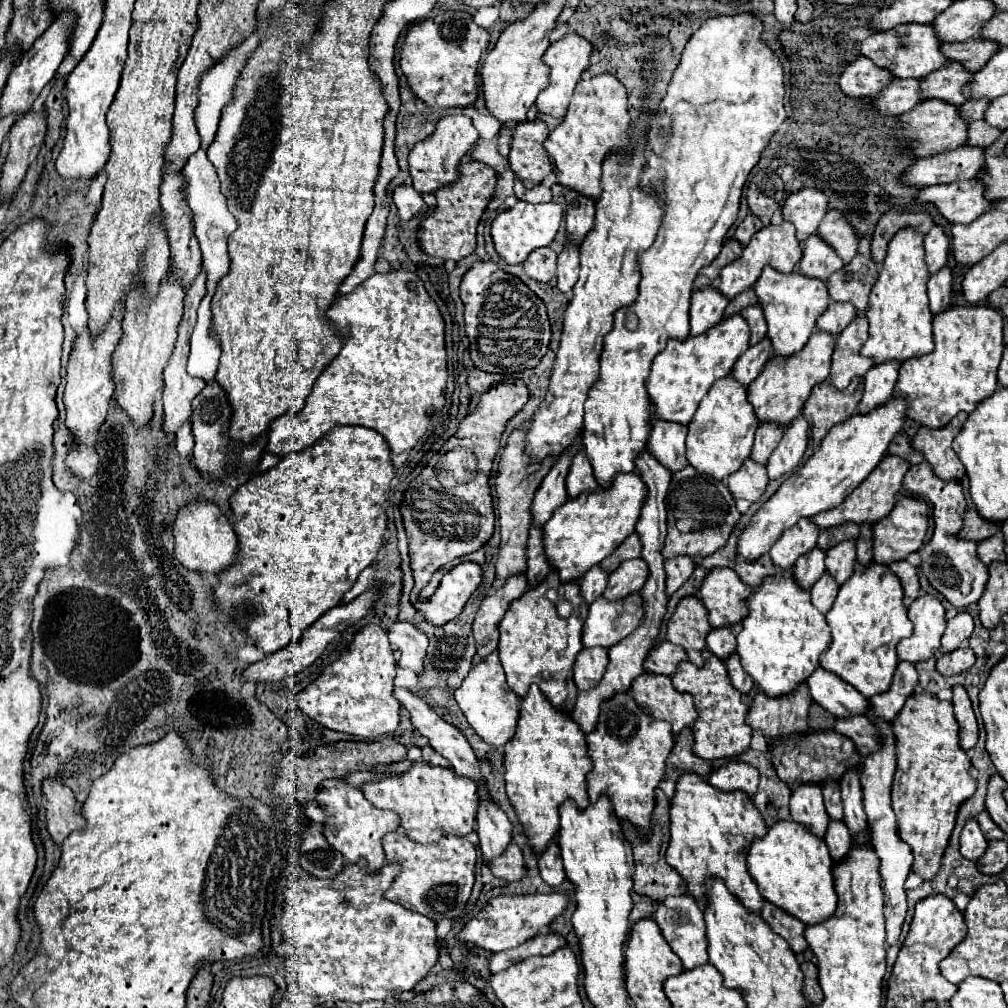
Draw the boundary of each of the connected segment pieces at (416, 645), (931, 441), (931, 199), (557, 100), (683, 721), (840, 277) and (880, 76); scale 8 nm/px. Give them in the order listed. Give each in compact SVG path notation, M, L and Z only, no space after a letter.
M397 620L387 628L387 636L389 636L389 642L401 652L399 664L419 674L423 670L423 658L429 644L425 634L417 630L413 624Z
M961 412L941 430L929 430L921 426L917 436L911 442L913 450L923 454L933 474L945 482L961 480L965 476L965 468L961 468L961 462L957 462L957 456L953 454L953 448L951 448L951 442L963 428L965 420L967 420L967 414Z
M973 178L965 182L921 188L915 202L931 204L951 224L969 224L991 206L991 202L983 198L983 192L985 186Z
M567 34L559 42L553 42L547 48L547 52L543 54L543 62L549 66L549 86L535 100L535 106L541 114L549 114L553 118L563 118L565 116L567 106L569 106L571 96L573 96L573 90L575 90L583 70L589 66L591 50L593 50L593 46L577 34Z
M645 672L641 678L633 680L631 692L637 706L651 718L669 722L675 736L683 728L691 726L697 718L693 698L689 694L677 692L671 684L671 678Z
M857 254L827 280L827 292L835 302L851 302L857 312L865 312L867 298L877 282L877 276L879 266L871 260L871 256Z
M857 56L851 64L843 68L839 76L839 86L845 96L871 98L877 94L877 90L881 90L881 86L887 86L887 82L891 80L893 74L889 74L889 70L881 70L865 56Z

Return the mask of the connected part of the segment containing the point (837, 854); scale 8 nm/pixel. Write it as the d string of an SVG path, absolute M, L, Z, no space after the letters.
M793 820L777 822L767 830L763 838L753 842L747 856L747 870L757 882L765 900L785 910L787 914L799 918L803 924L813 926L835 914L837 894L835 894L831 870L833 870L833 862L837 864L843 858L847 858L851 846L853 846L853 838L845 822L831 820L829 830L825 834L825 842L819 838L813 838L809 830L805 830L803 826L797 826Z

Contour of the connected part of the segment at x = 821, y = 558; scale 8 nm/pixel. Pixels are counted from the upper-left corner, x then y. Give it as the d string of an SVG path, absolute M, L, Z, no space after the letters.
M819 548L805 554L805 558L801 558L801 562L797 562L797 566L793 568L793 580L803 590L811 590L813 582L817 582L823 574L825 574L825 552Z

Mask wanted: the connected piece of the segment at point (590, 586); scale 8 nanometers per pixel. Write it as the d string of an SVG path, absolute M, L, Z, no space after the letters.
M593 566L593 570L589 570L581 578L581 582L579 582L581 596L587 604L591 604L593 600L597 600L603 594L603 590L607 586L607 578L609 578L609 574L605 574L605 570L601 570L599 566Z

